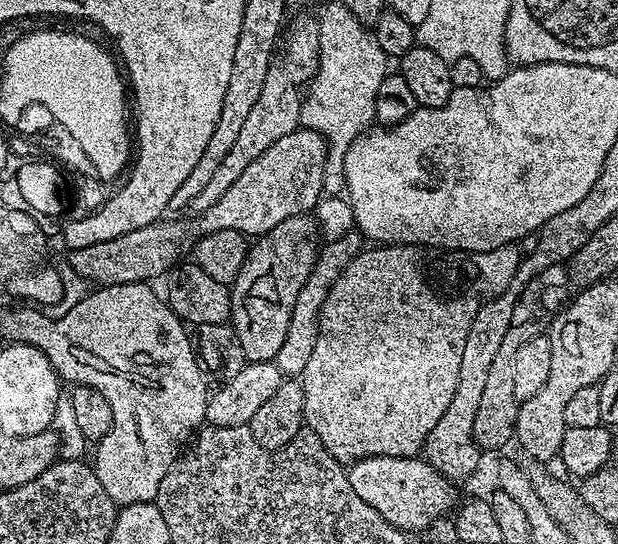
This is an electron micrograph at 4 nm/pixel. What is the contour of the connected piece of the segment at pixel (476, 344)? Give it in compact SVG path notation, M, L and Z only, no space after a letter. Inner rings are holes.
M513 282L503 292L497 292L485 304L481 303L476 310L476 317L470 326L470 334L466 334L466 346L462 350L462 366L458 366L458 390L454 390L454 398L450 398L450 406L446 406L446 414L438 418L438 426L430 430L422 449L423 459L433 464L443 476L447 476L453 482L459 482L463 476L468 476L480 464L482 450L476 444L474 438L474 418L478 415L478 406L482 403L482 394L486 391L486 382L490 379L490 366L494 363L494 353L498 346L502 346L502 337L506 330L510 330L510 322L514 318L514 306L520 301L522 291L519 283Z

